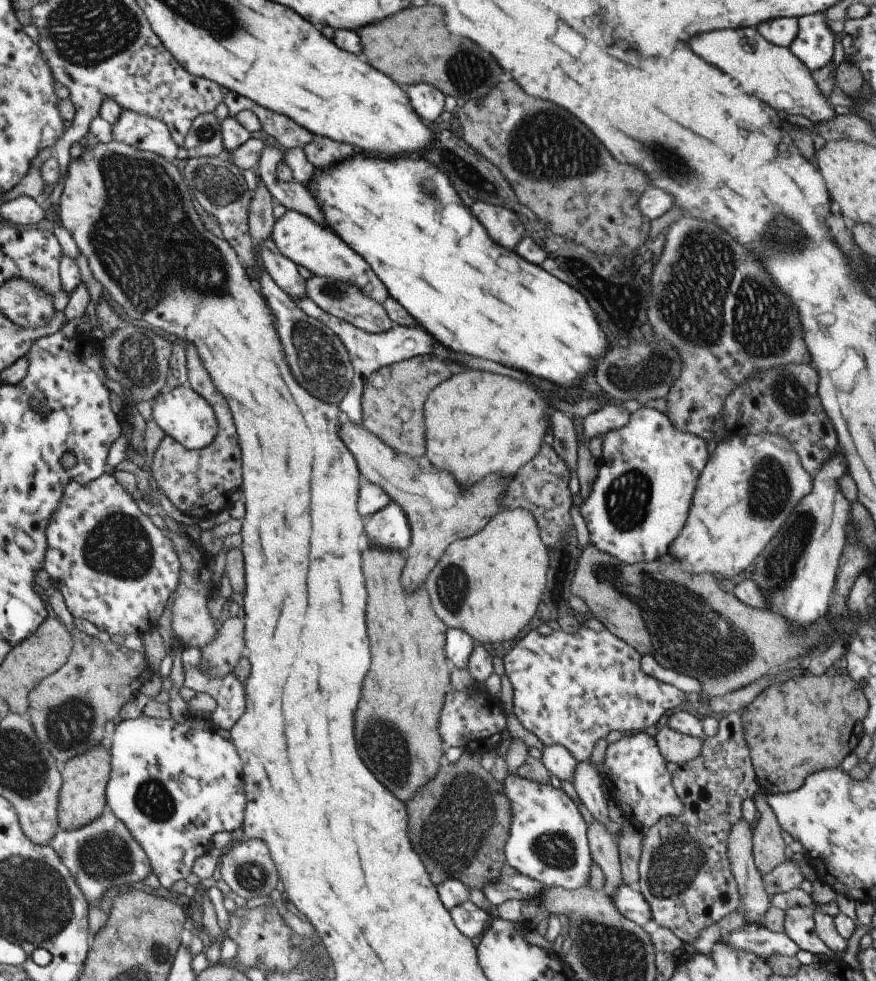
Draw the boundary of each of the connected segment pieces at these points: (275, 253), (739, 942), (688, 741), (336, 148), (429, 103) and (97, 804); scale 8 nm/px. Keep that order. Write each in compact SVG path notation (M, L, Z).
M271 236L259 244L259 256L262 266L270 273L274 282L292 300L308 297L306 280L298 273L297 264L278 250Z
M763 926L752 927L750 930L734 931L721 934L718 941L735 949L746 949L763 957L782 955L794 957L801 948L784 932L773 933Z
M668 726L658 731L655 739L664 758L679 765L698 758L704 742L704 738L685 735Z
M314 136L312 140L303 148L304 152L310 162L316 169L325 169L330 165L344 160L348 154L352 156L354 148L348 144L338 144L334 140L322 138L322 136Z
M416 84L406 90L410 104L424 122L434 122L444 112L446 95L432 84Z
M100 746L72 757L60 768L63 785L59 794L59 826L64 830L73 831L94 822L103 813L107 805L105 790L111 773L111 756Z

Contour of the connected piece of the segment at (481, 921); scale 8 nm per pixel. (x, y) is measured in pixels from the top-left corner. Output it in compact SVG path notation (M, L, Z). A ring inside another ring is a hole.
M470 900L463 902L460 906L456 906L454 910L450 910L450 914L452 914L452 920L454 920L456 928L464 936L474 938L476 941L486 930L492 919L492 915L479 907L479 905L476 906Z

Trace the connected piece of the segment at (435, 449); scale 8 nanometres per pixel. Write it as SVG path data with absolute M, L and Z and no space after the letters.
M461 372L452 375L450 378L442 381L430 394L424 407L425 427L426 427L426 454L428 460L438 468L438 470L450 472L455 476L458 484L464 488L464 486L470 486L478 480L482 480L485 476L492 473L498 473L503 477L510 478L518 472L519 468L522 468L524 464L529 463L541 449L542 443L548 441L546 438L546 430L548 426L551 426L551 420L549 417L552 410L551 402L548 400L547 395L544 392L538 392L532 384L528 382L520 382L520 380L514 380L514 378L508 378L508 376L502 376L502 374L492 374L492 372Z

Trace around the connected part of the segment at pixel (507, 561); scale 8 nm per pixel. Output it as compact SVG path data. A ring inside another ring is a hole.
M504 508L486 523L486 528L474 536L456 540L440 558L438 566L426 580L434 612L450 628L461 628L478 642L514 640L532 620L546 588L549 549L544 544L535 516L526 509Z

